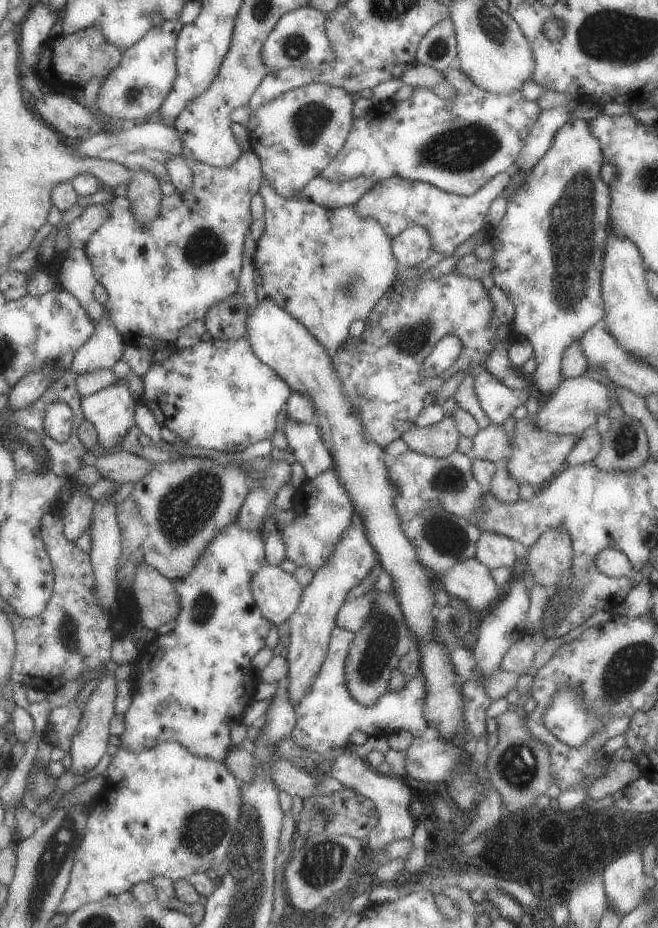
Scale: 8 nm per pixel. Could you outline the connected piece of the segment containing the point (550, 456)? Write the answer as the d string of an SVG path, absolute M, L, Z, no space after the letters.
M526 415L524 418L517 419L513 426L513 436L510 439L510 448L506 458L506 471L519 486L528 484L535 489L541 488L565 466L565 457L576 445L577 439L597 432L596 425L591 425L581 435L547 434L534 425L531 416Z

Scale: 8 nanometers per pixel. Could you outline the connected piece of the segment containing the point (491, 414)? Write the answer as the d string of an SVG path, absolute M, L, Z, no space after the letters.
M481 370L473 377L473 390L483 414L489 422L501 425L517 406L524 404L528 394L497 383L487 371Z

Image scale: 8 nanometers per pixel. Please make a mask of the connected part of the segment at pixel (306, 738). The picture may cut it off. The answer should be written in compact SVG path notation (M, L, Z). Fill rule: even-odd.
M333 627L330 632L328 640L328 647L326 648L326 655L323 659L322 665L318 670L317 676L312 680L309 692L294 706L295 724L290 732L291 740L299 747L313 754L319 754L321 758L326 760L317 763L317 766L322 766L325 769L327 766L327 759L329 752L335 750L337 747L345 746L348 743L348 736L355 730L364 732L367 737L387 737L398 730L407 730L412 737L427 736L428 724L424 721L422 715L423 701L424 701L424 682L420 673L407 678L405 686L396 691L385 691L372 705L362 706L356 700L353 700L345 688L344 683L344 666L345 657L348 651L348 646L353 640L354 632L343 630L339 627Z

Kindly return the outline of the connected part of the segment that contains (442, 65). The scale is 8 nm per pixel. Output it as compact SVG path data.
M447 17L423 33L417 42L414 60L439 71L457 66L456 38L452 22Z

